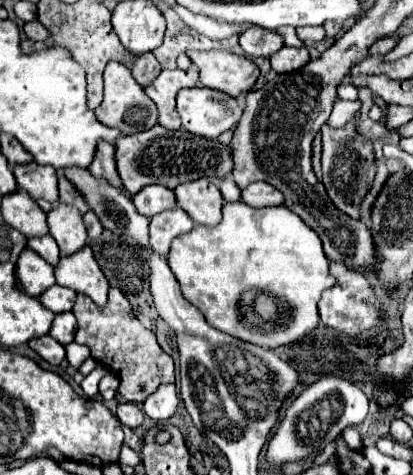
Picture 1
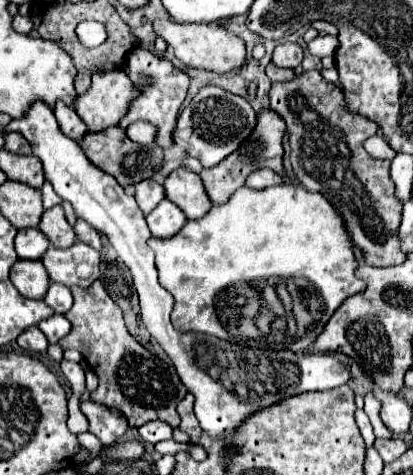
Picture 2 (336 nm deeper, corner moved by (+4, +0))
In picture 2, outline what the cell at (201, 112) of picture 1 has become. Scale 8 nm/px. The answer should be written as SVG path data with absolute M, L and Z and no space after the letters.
M210 84L200 88L200 92L178 114L174 142L182 146L188 152L188 156L198 158L204 168L210 168L222 162L224 156L232 154L232 150L236 150L236 146L240 146L244 138L248 138L254 120L256 112L242 96L236 96Z

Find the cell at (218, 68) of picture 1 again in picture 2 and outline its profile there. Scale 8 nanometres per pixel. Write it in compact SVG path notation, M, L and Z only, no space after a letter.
M170 20L154 22L154 32L168 42L174 56L190 68L208 70L216 74L226 74L230 70L242 68L246 62L246 46L244 42L224 30L222 26L204 26L204 24L176 24Z

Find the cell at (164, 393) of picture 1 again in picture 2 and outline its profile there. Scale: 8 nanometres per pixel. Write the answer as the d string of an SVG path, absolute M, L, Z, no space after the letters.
M152 420L152 422L142 424L138 428L138 432L140 432L140 438L144 442L150 442L150 444L156 444L156 442L172 438L172 428L166 422L160 422L160 420Z

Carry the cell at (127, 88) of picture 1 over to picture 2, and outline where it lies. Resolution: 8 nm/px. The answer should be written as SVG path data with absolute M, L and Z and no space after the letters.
M116 68L116 70L108 70L108 72L96 72L92 76L92 86L86 94L76 98L76 106L74 110L78 112L78 116L86 122L90 132L102 132L110 126L116 126L128 112L130 102L136 100L142 94L140 86L136 86L128 74L124 74L124 70Z

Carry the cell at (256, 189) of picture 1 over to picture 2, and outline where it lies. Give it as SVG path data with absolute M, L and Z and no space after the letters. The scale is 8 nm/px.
M268 168L264 170L256 170L252 172L248 178L246 178L246 186L248 188L254 188L254 190L264 190L268 186L274 186L274 184L280 184L280 176Z

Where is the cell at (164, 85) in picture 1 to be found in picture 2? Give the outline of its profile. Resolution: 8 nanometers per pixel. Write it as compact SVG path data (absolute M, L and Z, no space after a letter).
M140 46L128 54L126 64L124 64L124 72L132 78L132 82L138 82L138 86L144 88L144 94L140 98L136 98L136 102L132 102L128 114L120 120L120 126L126 128L132 122L146 120L146 122L154 124L158 130L156 144L162 148L170 148L174 144L172 132L176 126L176 118L178 118L180 106L186 98L186 92L188 92L188 76L180 68L176 68L168 58L164 58L162 54L150 52Z

